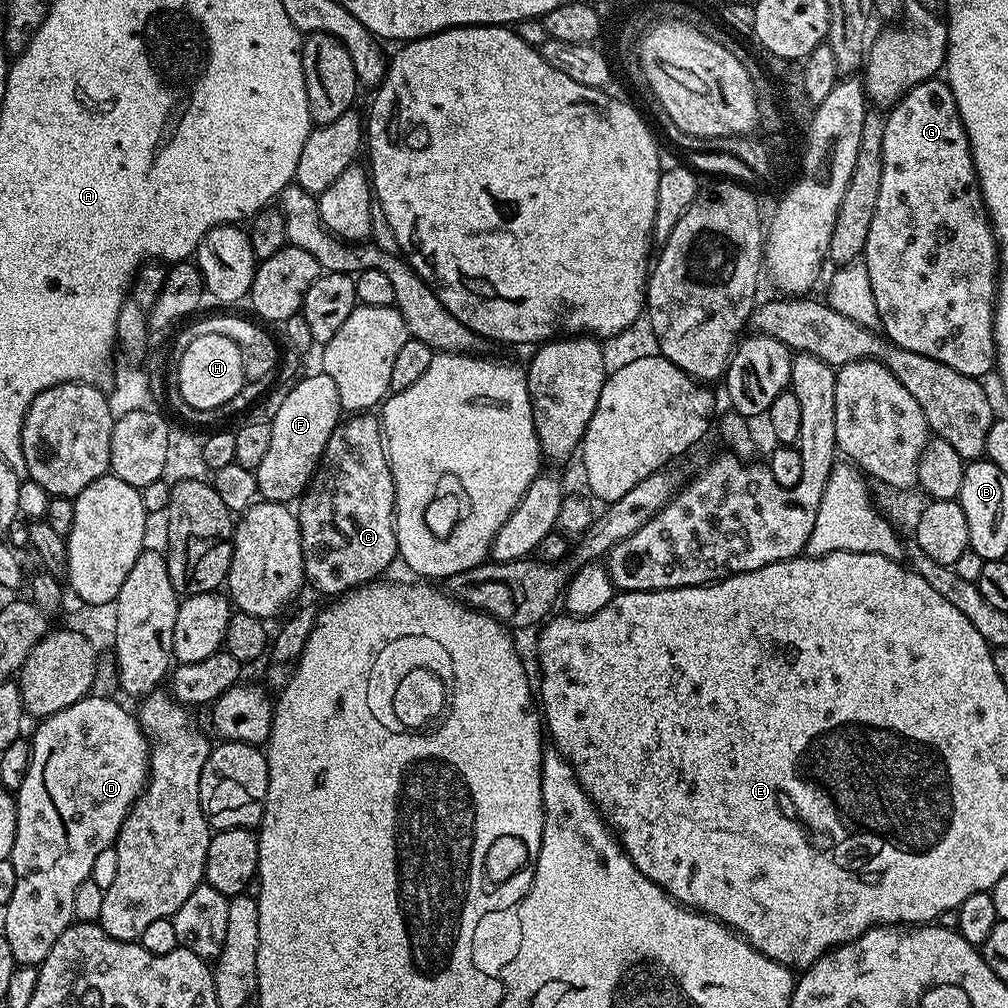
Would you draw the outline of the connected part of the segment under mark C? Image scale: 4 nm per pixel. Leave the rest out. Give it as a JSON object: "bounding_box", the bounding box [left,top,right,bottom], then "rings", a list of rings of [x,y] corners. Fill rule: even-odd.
{"bounding_box":[295,414,397,598],"rings":[[[352,414],[341,419],[326,442],[320,466],[308,483],[308,489],[295,505],[296,521],[302,538],[304,578],[328,598],[339,598],[362,584],[379,581],[392,563],[397,563],[396,499],[394,478],[384,451],[380,421],[372,414]]]}

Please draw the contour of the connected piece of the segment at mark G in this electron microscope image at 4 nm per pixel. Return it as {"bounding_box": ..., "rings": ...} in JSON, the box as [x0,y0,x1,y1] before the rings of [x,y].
{"bounding_box":[862,79,1000,378],"rings":[[[947,79],[924,80],[891,105],[882,134],[882,186],[862,262],[870,274],[883,335],[902,350],[926,354],[958,374],[984,378],[996,367],[994,314],[1000,250],[976,181],[972,151]]]}

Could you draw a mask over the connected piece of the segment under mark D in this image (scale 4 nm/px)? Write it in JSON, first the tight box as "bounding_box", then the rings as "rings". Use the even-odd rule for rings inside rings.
{"bounding_box":[2,694,150,966],"rings":[[[89,694],[83,696],[74,706],[66,706],[66,710],[58,710],[58,714],[50,714],[39,721],[40,724],[30,735],[32,753],[30,762],[26,770],[26,778],[22,778],[22,786],[14,793],[16,801],[16,833],[14,834],[14,846],[12,847],[11,862],[13,864],[15,883],[13,897],[8,904],[2,908],[4,913],[4,928],[2,935],[6,942],[10,942],[10,950],[14,953],[17,965],[30,964],[39,966],[50,954],[50,946],[58,942],[58,934],[66,930],[68,925],[74,920],[74,894],[78,894],[78,886],[86,882],[93,875],[92,871],[96,868],[96,863],[100,860],[100,855],[104,851],[111,849],[116,842],[116,836],[122,830],[122,822],[128,817],[128,812],[136,804],[136,799],[144,792],[144,785],[148,782],[148,754],[150,745],[148,737],[140,729],[140,721],[135,715],[132,716],[116,700],[107,700],[104,696]]]}

